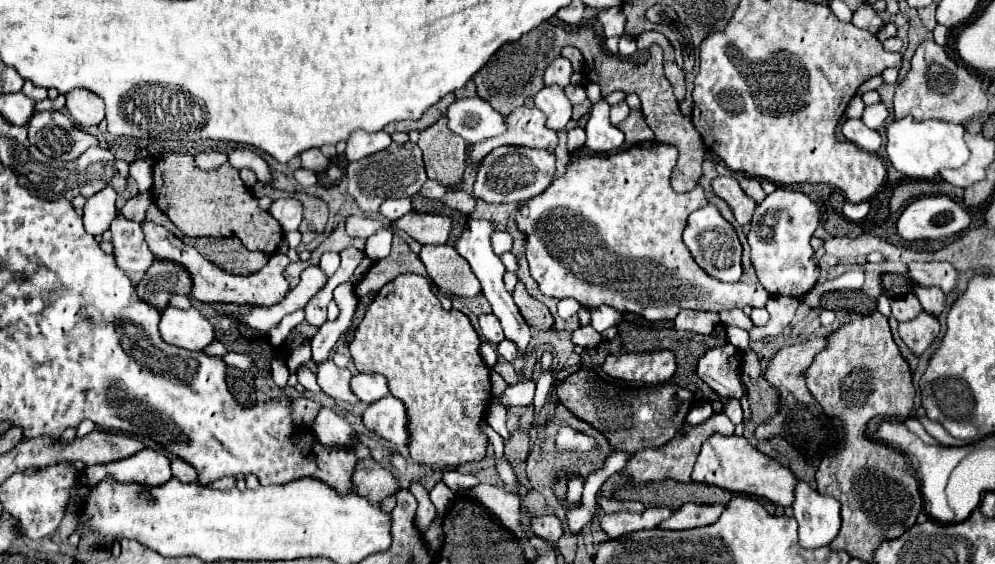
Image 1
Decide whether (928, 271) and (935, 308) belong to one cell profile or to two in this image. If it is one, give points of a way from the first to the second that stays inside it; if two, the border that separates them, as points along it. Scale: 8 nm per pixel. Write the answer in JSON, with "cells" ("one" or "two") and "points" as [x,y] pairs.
{"cells":"two","points":[[913,283],[925,287],[931,286],[941,288],[944,291],[945,295]]}

